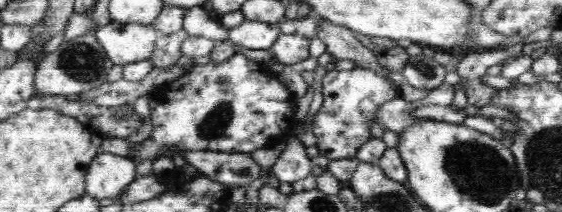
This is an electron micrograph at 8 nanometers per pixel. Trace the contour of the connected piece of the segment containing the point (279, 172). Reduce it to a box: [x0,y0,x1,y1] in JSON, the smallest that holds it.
[271,135,313,185]

